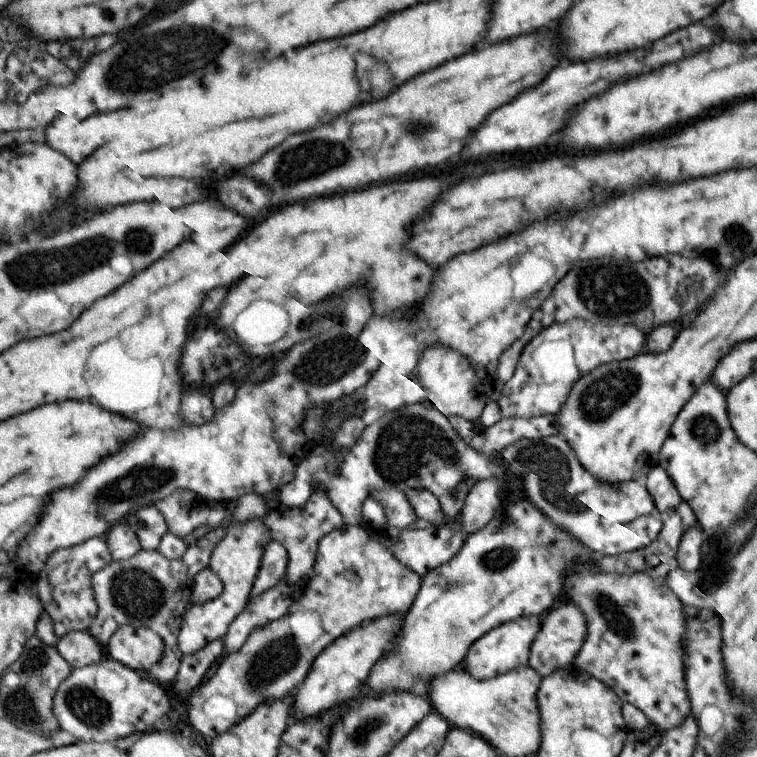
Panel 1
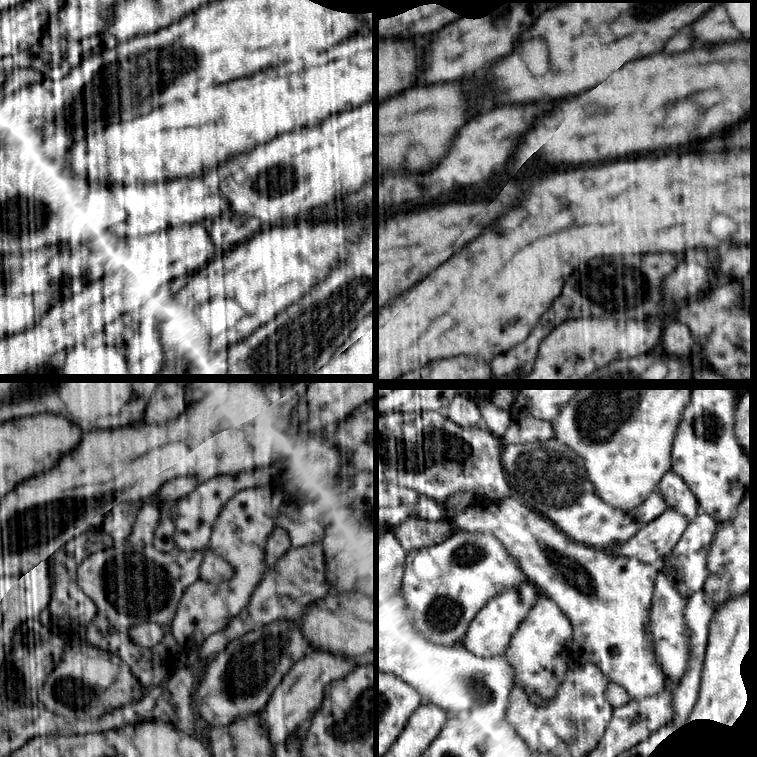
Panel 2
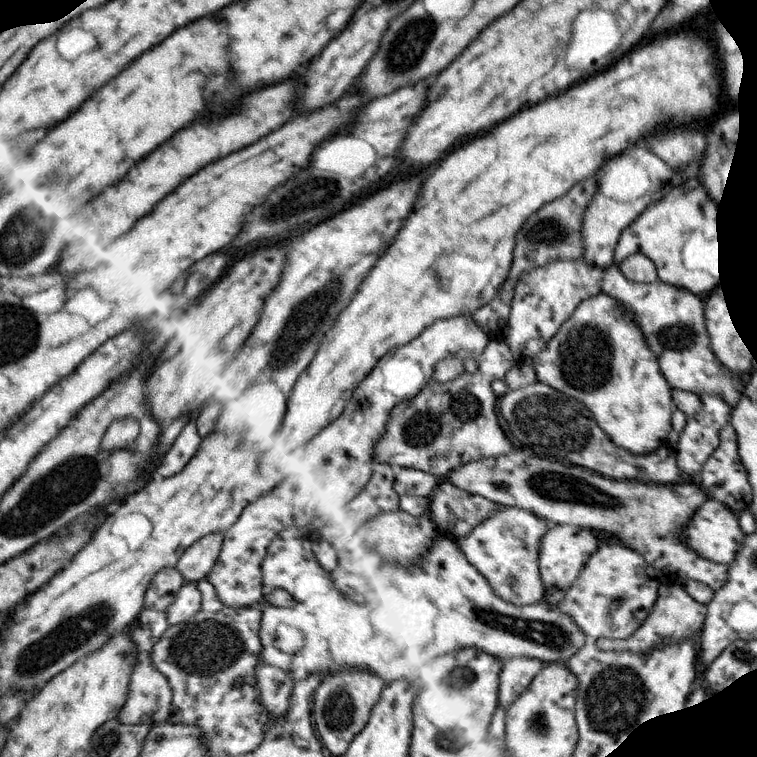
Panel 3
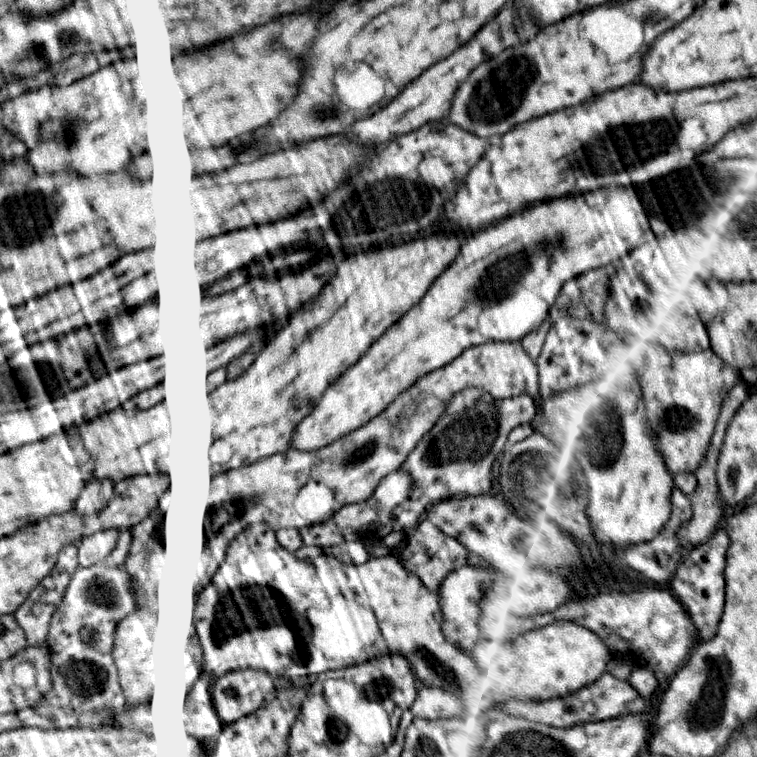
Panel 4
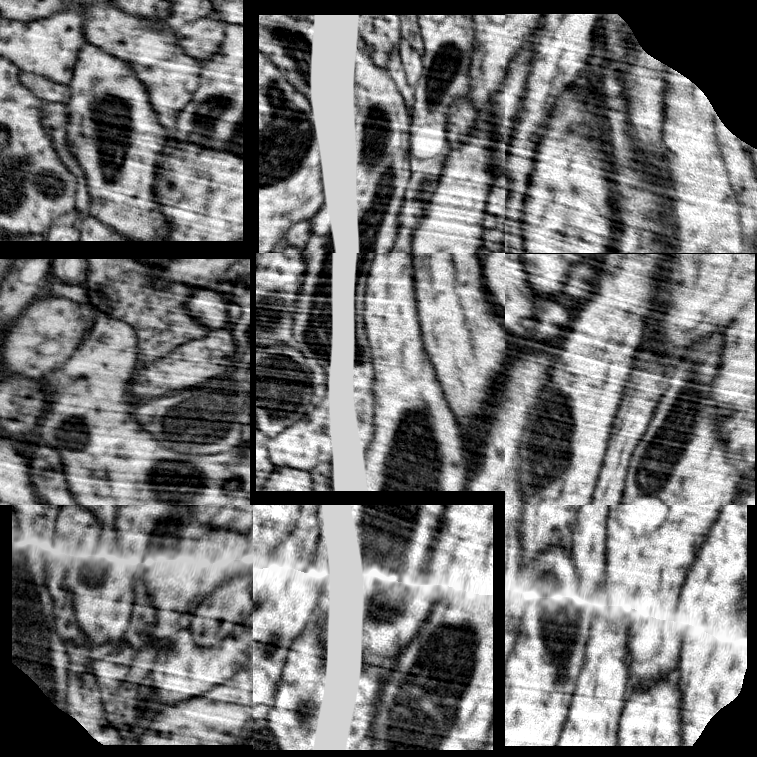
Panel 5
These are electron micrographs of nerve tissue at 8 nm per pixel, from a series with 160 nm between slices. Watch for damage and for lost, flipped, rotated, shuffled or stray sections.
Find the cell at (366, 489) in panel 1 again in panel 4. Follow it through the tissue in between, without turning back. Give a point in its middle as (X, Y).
(457, 457)

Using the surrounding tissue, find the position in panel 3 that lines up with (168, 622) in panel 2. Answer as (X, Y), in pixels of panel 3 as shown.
(252, 665)

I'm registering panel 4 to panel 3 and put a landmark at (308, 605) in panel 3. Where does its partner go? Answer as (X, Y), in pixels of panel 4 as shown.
(247, 584)

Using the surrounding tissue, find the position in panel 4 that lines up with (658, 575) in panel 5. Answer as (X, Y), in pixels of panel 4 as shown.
(389, 28)

